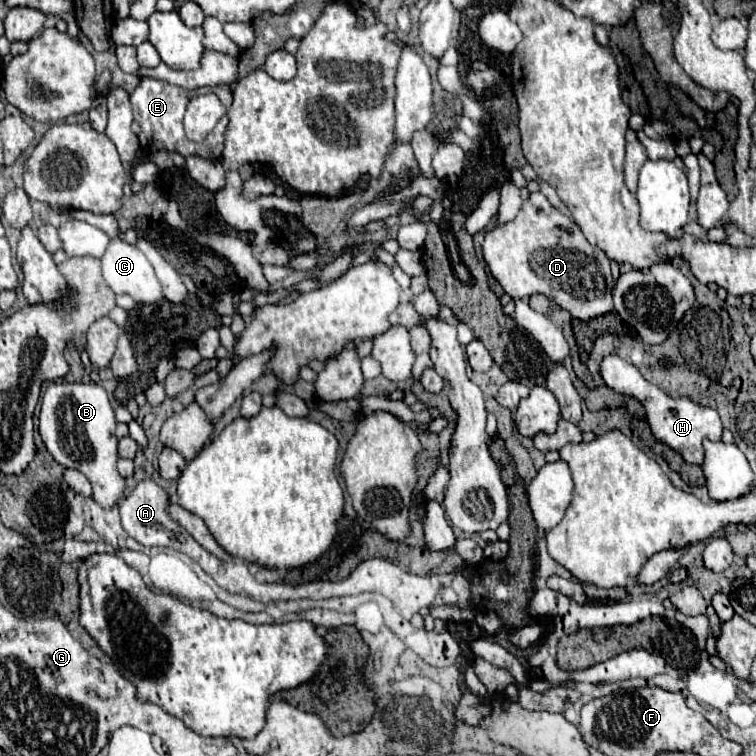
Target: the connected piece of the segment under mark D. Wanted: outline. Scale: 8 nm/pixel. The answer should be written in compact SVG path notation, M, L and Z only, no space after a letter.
M542 192L530 194L514 220L500 224L486 234L482 254L492 276L512 300L544 294L578 320L590 320L614 310L614 282L608 256L592 246L576 222L554 208Z

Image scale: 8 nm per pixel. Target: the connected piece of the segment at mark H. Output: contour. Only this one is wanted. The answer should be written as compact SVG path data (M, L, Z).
M610 354L604 358L602 366L600 366L600 374L604 378L604 382L618 394L622 396L632 396L636 400L642 402L644 410L646 410L646 420L650 424L652 434L656 436L656 440L660 440L662 444L670 446L672 450L676 450L686 462L690 464L702 464L704 462L704 448L702 442L704 438L718 442L722 436L722 422L716 410L700 406L688 398L670 398L668 394L664 394L658 386L650 384L648 380L642 378L642 374L638 372L638 368L622 358L618 358L616 354Z

